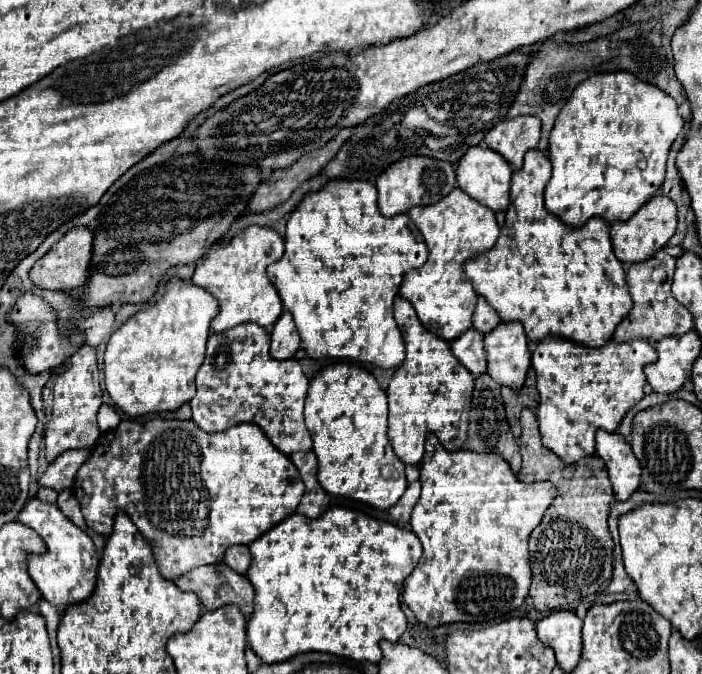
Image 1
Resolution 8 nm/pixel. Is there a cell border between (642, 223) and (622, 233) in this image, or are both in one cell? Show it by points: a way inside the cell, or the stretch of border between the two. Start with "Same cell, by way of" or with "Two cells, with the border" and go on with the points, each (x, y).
Same cell, by way of (632, 225)

